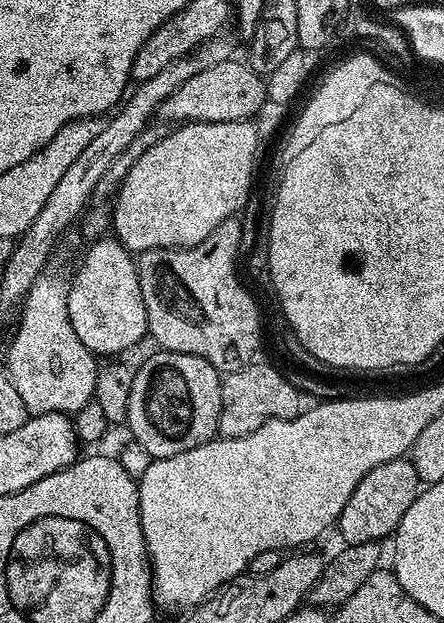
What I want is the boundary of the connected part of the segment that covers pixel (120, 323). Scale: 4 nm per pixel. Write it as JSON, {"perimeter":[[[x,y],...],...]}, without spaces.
{"perimeter":[[[101,238],[87,245],[88,253],[68,286],[68,313],[74,326],[74,334],[97,357],[112,358],[115,352],[124,352],[132,348],[140,339],[148,336],[148,319],[146,318],[146,302],[142,302],[140,289],[140,273],[133,253],[121,246],[115,238]]]}

